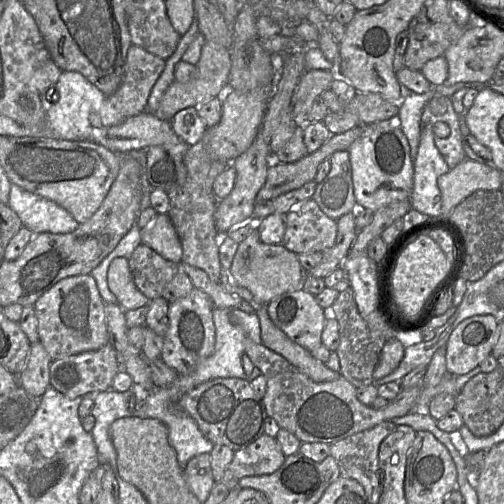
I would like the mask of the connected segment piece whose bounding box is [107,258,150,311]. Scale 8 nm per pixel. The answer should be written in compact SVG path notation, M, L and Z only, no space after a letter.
M116 258L111 262L107 272L107 285L124 311L135 310L150 302L134 284L126 258Z

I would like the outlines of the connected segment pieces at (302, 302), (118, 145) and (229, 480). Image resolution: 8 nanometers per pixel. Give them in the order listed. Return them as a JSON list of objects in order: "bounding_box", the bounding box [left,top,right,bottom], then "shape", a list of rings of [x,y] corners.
[{"bounding_box":[266,290,326,351],"shape":[[[303,290],[286,292],[274,298],[266,306],[273,324],[292,341],[308,351],[321,345],[321,335],[326,320],[325,310],[318,305],[315,296]]]},{"bounding_box":[93,111,189,157],"shape":[[[148,111],[128,118],[119,125],[108,128],[102,137],[96,138],[93,142],[121,155],[145,151],[150,146],[161,146],[172,155],[184,157],[189,147],[173,132],[171,121],[161,120]]]},{"bounding_box":[222,433,285,490],"shape":[[[264,433],[245,448],[234,452],[222,482],[230,490],[239,488],[243,477],[272,474],[282,466],[285,458],[276,438]]]}]

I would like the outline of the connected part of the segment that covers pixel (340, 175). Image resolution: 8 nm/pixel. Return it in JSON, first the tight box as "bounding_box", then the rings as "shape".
{"bounding_box":[312,151,361,221],"shape":[[[337,151],[330,156],[329,160],[330,171],[326,178],[316,185],[312,199],[325,215],[335,221],[347,213],[354,213],[355,216],[357,208],[361,207],[356,204],[354,198],[349,152]]]}

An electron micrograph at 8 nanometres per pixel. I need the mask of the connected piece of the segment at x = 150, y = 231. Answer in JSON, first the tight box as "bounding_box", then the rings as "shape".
{"bounding_box":[141,214,182,264],"shape":[[[158,214],[154,221],[141,231],[141,243],[168,261],[176,264],[182,261],[181,243],[167,214]]]}

